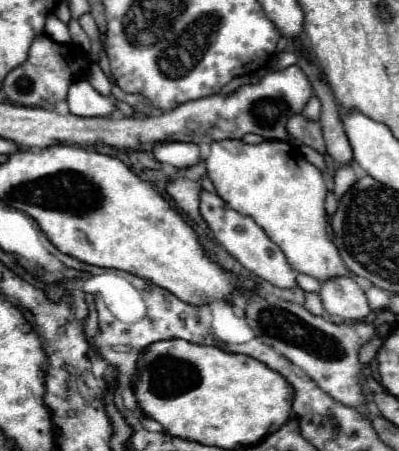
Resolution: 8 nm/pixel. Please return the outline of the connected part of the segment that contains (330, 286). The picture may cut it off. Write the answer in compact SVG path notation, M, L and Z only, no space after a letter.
M352 276L324 280L320 298L326 312L338 320L366 320L370 314L364 290Z

